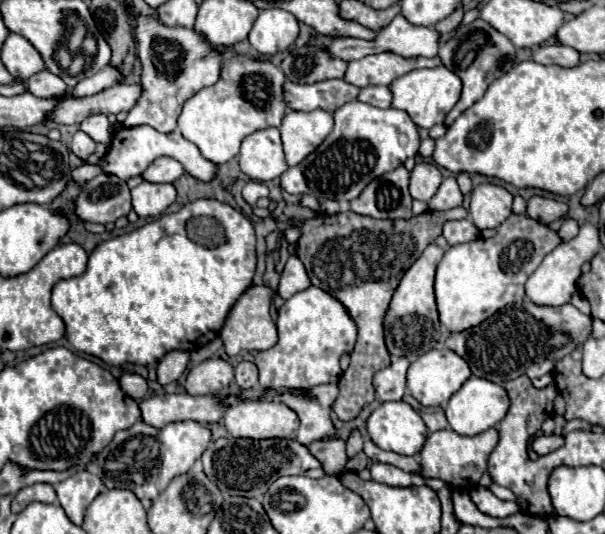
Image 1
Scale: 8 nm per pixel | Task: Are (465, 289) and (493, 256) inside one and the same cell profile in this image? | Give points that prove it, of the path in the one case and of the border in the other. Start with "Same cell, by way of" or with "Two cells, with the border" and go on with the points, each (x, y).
Same cell, by way of (485, 266)

